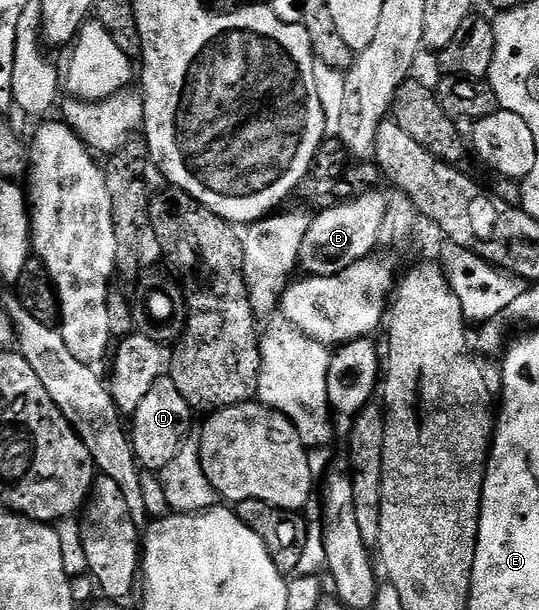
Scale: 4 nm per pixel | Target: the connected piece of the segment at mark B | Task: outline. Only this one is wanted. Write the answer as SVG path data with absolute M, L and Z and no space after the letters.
M375 189L349 201L341 201L311 218L304 243L300 245L300 267L307 276L335 275L356 261L373 256L379 246L380 227L384 223L387 196Z

